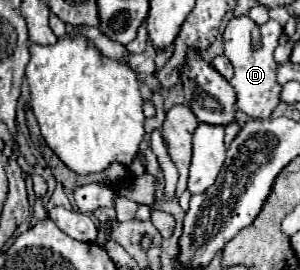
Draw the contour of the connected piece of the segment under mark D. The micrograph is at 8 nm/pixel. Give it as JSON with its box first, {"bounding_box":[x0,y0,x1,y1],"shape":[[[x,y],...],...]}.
{"bounding_box":[223,17,283,119],"shape":[[[249,17],[231,19],[223,33],[223,49],[225,49],[225,57],[233,63],[233,69],[235,69],[235,75],[229,83],[237,93],[237,109],[249,115],[251,119],[269,119],[273,109],[281,103],[279,99],[281,85],[277,83],[277,63],[273,59],[273,51],[279,43],[283,27],[277,21],[267,21],[261,27],[261,47],[259,49],[253,47],[253,39],[251,39],[253,27],[255,23]]]}

